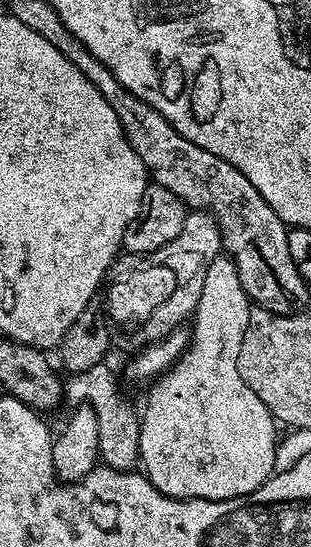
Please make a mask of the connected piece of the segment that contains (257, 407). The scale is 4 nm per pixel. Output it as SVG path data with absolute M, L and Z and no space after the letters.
M221 255L206 267L206 275L198 287L198 296L194 301L194 320L188 346L180 354L180 358L174 362L166 372L155 378L160 385L192 385L192 389L200 389L200 397L196 397L196 413L188 413L188 405L184 405L184 413L180 413L180 405L172 401L156 401L152 409L160 409L156 413L156 457L164 457L164 481L180 481L180 473L184 473L184 493L192 493L190 499L210 499L211 501L225 501L235 497L245 497L258 487L268 482L274 473L274 451L278 440L278 422L272 412L246 387L242 375L238 375L238 351L242 351L242 335L246 335L246 323L250 323L254 305L249 301L246 291L242 287L242 279L238 279L238 267L234 267L232 258Z

